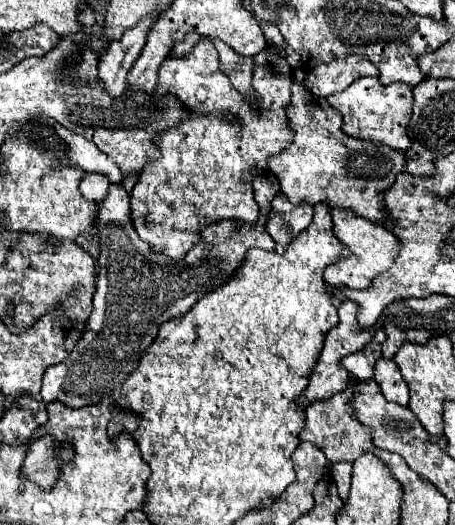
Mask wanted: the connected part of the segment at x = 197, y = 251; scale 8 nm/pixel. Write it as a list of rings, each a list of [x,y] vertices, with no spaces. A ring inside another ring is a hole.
[[[271,173],[257,175],[255,181],[253,181],[253,189],[255,189],[255,201],[259,205],[259,215],[261,215],[253,225],[239,223],[239,231],[237,231],[231,221],[219,221],[219,225],[211,225],[211,227],[203,229],[199,233],[201,241],[197,245],[193,245],[181,261],[175,261],[175,259],[169,259],[161,253],[151,251],[149,243],[139,239],[139,235],[133,231],[133,223],[127,217],[129,215],[129,195],[127,195],[127,191],[121,185],[111,185],[109,187],[109,195],[97,205],[97,213],[99,213],[99,251],[101,251],[101,259],[97,259],[97,265],[101,263],[101,269],[99,269],[101,277],[97,275],[97,283],[95,283],[97,291],[93,295],[93,311],[87,319],[87,333],[83,333],[83,341],[79,341],[79,345],[71,351],[71,357],[67,357],[67,361],[51,365],[43,373],[41,397],[43,397],[45,403],[61,401],[67,407],[79,409],[79,407],[87,407],[91,403],[97,403],[101,399],[101,393],[105,393],[105,395],[115,393],[119,389],[119,385],[123,385],[123,381],[137,367],[141,355],[155,341],[155,337],[159,333],[159,327],[165,321],[185,315],[203,295],[207,295],[213,289],[225,285],[235,275],[235,271],[243,265],[245,253],[249,249],[261,247],[265,251],[275,251],[275,241],[267,233],[265,223],[267,223],[271,197],[275,197],[279,193],[279,181],[275,181],[275,177],[271,177]]]

